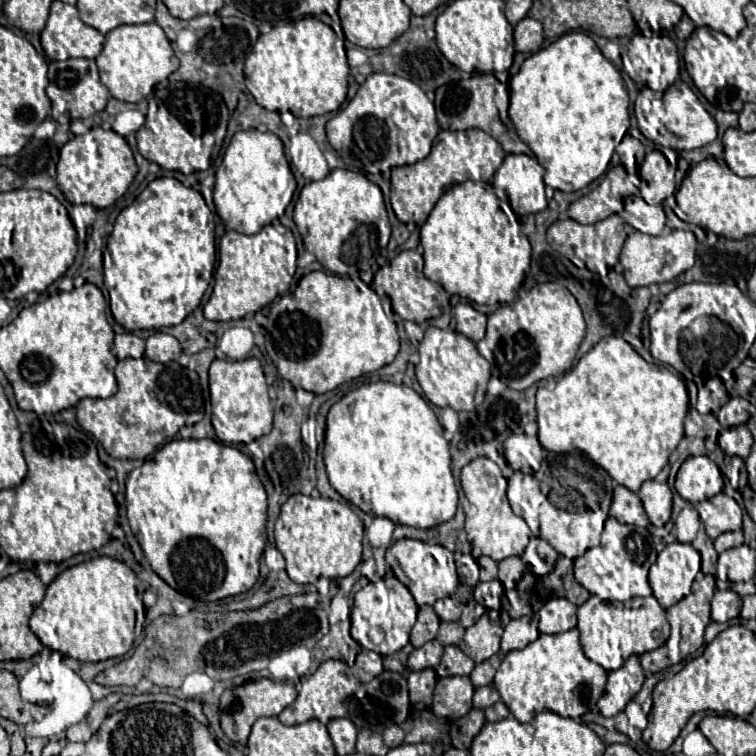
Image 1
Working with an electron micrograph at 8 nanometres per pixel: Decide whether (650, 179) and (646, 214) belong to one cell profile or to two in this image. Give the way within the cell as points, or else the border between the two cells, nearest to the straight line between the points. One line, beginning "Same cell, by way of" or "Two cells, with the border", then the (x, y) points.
Two cells, with the border (641, 196), (649, 205), (664, 204)

